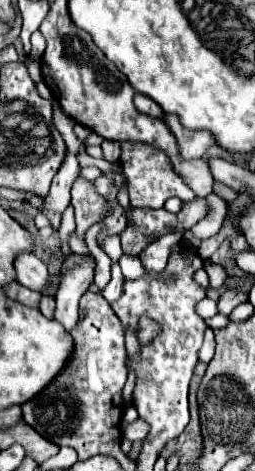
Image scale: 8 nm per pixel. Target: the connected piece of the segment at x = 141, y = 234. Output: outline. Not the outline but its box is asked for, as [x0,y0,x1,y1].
[119,199,207,257]

